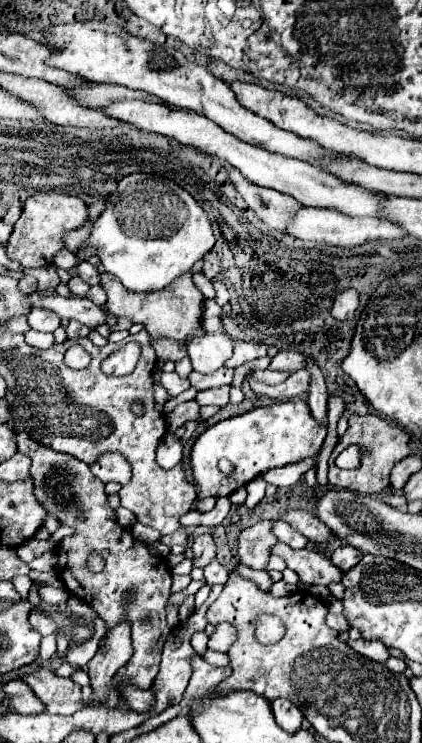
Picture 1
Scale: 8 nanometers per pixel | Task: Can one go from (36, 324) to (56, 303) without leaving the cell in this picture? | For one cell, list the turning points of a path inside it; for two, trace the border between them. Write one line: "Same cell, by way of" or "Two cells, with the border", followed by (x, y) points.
Two cells, with the border (30, 307), (43, 307), (47, 310), (52, 310), (53, 312), (56, 312), (59, 315), (60, 319)

